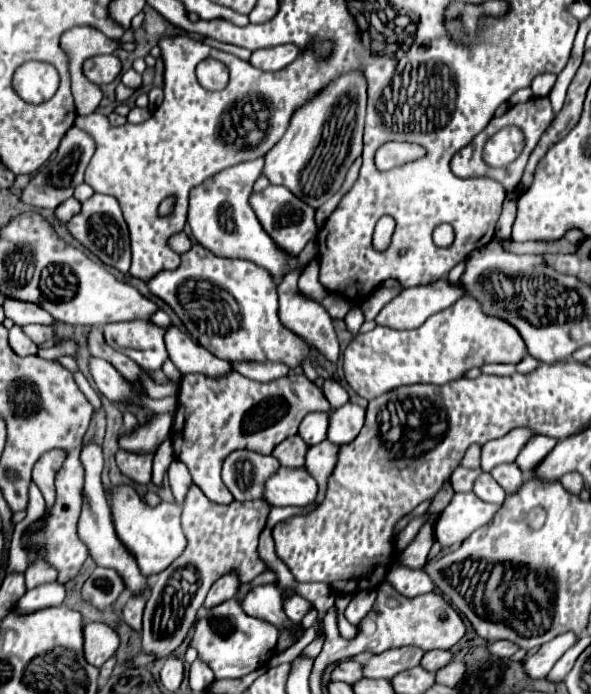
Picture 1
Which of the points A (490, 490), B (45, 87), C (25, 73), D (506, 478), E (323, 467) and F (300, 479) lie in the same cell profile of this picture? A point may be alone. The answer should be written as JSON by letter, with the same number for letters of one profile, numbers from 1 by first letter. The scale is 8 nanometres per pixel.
{"A":1,"B":2,"C":2,"D":3,"E":4,"F":5}

